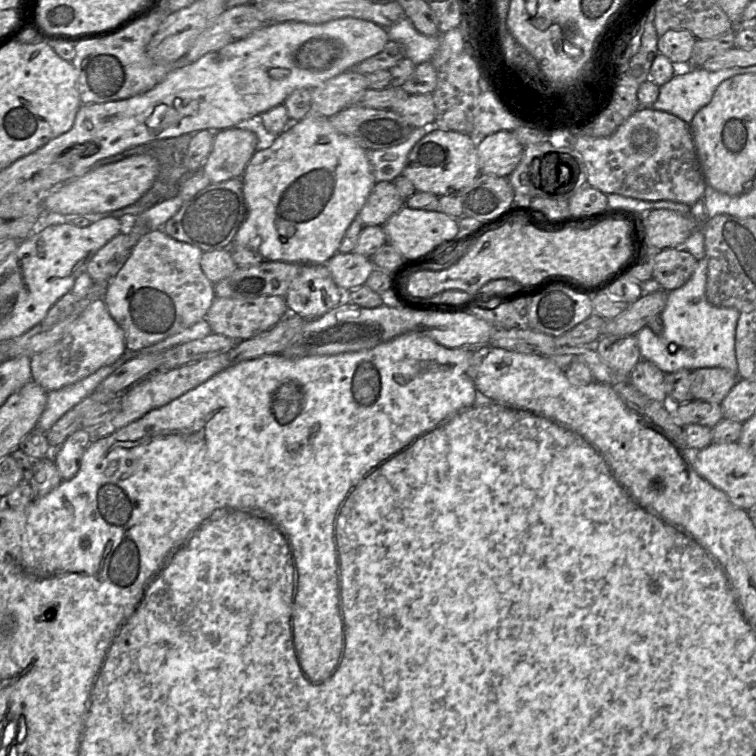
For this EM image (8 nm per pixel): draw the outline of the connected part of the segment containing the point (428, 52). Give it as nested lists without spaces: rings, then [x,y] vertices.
[[[403,18],[387,28],[390,41],[400,43],[405,57],[415,65],[430,61],[440,46],[438,36],[427,36],[418,32],[409,19]]]

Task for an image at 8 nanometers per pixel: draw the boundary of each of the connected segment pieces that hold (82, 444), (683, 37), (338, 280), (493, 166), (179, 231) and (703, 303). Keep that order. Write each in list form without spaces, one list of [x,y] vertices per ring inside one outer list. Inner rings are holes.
[[[80,428],[52,452],[62,480],[71,479],[77,474],[82,458],[91,442],[91,431]]]
[[[668,30],[659,37],[658,52],[673,64],[688,64],[696,38],[687,30]]]
[[[354,252],[336,253],[325,265],[336,285],[344,290],[364,285],[375,269],[369,258]]]
[[[498,131],[477,138],[476,149],[481,174],[508,177],[520,163],[524,146],[512,132]]]
[[[239,177],[209,184],[191,199],[185,201],[162,229],[171,238],[198,247],[203,252],[218,249],[229,250],[245,218],[246,203],[242,178]]]
[[[707,258],[699,260],[689,280],[680,288],[668,292],[665,308],[660,314],[664,327],[662,335],[654,334],[648,326],[636,334],[641,358],[655,364],[664,374],[674,373],[682,369],[695,370],[714,367],[724,368],[738,374],[735,334],[740,312],[734,308],[715,307],[708,302],[705,294],[707,271]]]

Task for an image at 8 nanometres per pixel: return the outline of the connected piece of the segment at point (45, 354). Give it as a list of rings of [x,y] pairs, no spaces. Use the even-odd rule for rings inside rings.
[[[96,298],[69,326],[57,343],[41,353],[31,356],[32,380],[47,392],[58,390],[88,377],[103,366],[113,364],[125,352],[126,344],[123,330],[109,314],[103,298]]]

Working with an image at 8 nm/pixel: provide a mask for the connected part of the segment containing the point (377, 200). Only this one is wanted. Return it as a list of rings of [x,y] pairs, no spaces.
[[[378,182],[360,210],[358,218],[364,226],[382,226],[405,202],[392,182]]]

